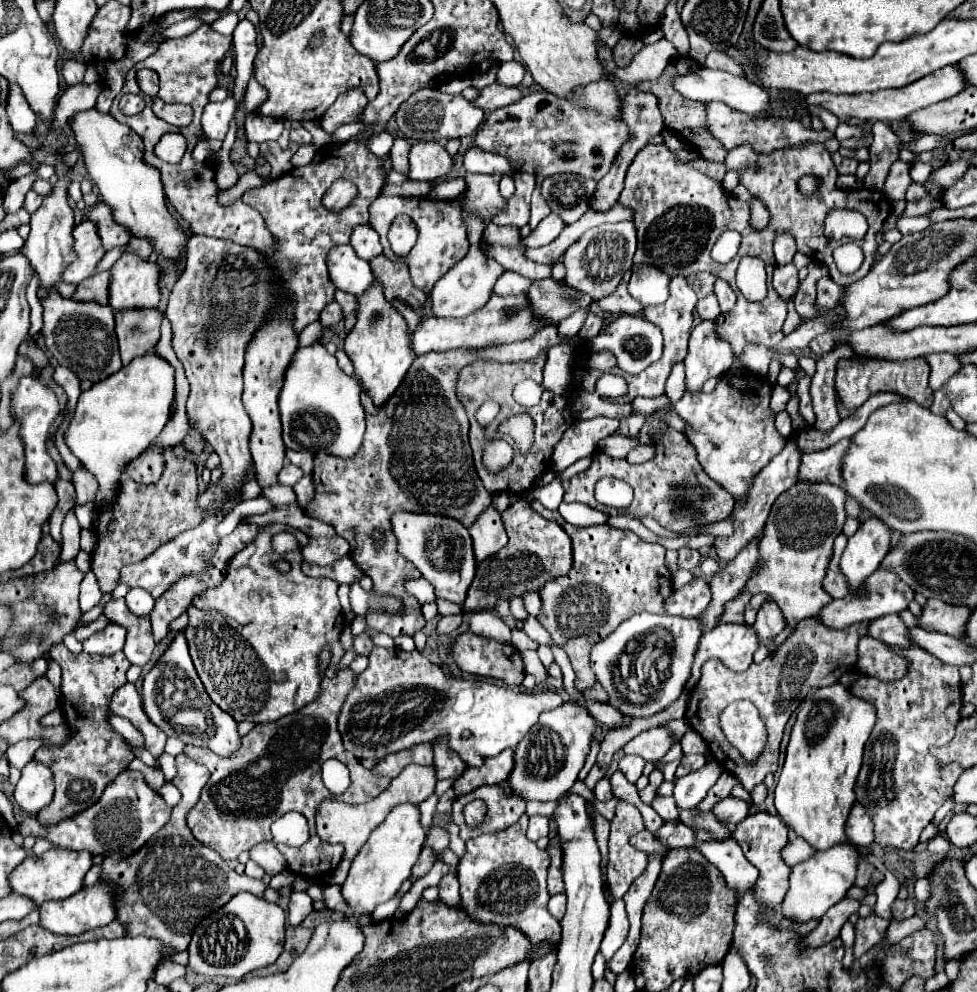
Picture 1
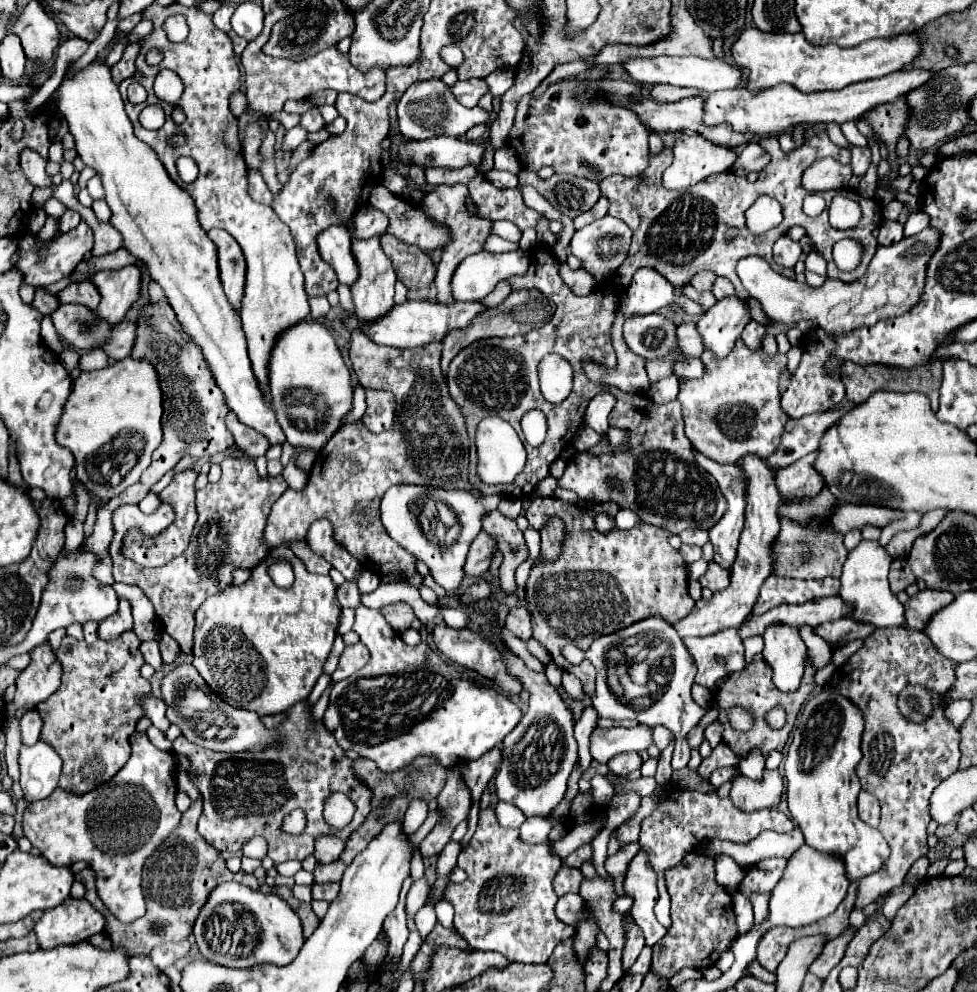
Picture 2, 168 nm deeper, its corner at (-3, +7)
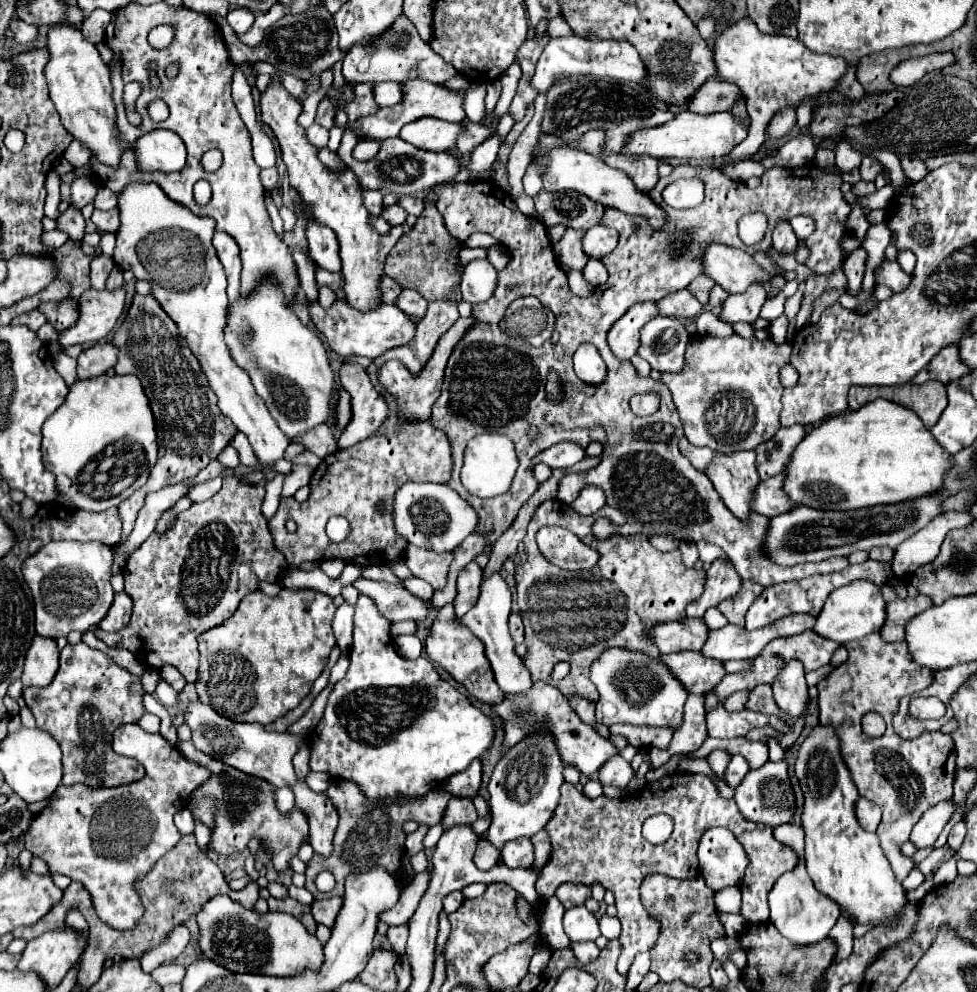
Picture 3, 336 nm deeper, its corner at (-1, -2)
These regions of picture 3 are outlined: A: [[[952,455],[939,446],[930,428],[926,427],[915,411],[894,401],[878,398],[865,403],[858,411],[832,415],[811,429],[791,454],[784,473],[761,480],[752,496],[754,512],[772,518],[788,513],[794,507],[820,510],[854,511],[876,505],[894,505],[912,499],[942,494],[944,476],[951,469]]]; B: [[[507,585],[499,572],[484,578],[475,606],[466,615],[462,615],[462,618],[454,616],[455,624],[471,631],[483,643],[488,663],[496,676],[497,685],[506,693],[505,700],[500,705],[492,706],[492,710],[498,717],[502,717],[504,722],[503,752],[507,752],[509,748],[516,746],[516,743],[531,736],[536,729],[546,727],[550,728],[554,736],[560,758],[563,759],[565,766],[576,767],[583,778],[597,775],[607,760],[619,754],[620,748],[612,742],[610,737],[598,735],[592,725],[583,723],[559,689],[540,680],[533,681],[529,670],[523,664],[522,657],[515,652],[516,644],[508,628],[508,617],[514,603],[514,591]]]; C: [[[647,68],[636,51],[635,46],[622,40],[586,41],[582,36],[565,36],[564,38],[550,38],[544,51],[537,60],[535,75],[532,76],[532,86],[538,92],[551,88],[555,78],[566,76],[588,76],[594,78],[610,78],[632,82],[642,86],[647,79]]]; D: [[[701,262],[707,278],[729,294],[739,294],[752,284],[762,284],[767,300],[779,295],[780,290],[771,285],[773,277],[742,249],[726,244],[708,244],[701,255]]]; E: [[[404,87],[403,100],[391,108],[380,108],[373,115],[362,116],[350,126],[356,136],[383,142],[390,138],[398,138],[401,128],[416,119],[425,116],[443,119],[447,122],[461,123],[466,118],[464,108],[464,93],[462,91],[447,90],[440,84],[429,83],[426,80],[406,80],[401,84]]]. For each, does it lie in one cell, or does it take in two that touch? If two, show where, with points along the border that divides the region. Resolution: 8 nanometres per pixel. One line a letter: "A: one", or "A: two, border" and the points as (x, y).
A: two, border (785, 472), (782, 488), (794, 506)
B: two, border (534, 682), (522, 693), (506, 694)
C: one
D: one
E: one

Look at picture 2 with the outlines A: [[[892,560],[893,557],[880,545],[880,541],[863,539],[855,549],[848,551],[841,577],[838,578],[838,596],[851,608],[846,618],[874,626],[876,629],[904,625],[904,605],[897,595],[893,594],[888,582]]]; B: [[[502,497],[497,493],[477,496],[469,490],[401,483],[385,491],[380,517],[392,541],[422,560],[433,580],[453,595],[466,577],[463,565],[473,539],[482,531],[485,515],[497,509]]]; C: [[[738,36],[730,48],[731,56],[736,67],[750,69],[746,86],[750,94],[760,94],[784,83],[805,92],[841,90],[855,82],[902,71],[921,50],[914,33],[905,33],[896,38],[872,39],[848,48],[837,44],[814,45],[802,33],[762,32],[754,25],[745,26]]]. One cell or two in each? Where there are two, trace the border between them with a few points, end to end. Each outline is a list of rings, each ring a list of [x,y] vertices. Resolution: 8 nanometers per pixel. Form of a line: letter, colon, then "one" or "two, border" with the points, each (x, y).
A: one
B: one
C: one

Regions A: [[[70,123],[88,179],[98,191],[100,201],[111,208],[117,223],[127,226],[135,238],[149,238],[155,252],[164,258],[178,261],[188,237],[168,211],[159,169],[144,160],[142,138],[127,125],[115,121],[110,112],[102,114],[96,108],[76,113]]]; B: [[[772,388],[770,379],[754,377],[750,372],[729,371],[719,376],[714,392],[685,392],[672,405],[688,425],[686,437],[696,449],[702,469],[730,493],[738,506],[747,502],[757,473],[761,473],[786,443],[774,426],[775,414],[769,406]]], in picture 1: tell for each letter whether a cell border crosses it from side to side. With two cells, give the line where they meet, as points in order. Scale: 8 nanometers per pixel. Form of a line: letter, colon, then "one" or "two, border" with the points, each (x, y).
A: one
B: one

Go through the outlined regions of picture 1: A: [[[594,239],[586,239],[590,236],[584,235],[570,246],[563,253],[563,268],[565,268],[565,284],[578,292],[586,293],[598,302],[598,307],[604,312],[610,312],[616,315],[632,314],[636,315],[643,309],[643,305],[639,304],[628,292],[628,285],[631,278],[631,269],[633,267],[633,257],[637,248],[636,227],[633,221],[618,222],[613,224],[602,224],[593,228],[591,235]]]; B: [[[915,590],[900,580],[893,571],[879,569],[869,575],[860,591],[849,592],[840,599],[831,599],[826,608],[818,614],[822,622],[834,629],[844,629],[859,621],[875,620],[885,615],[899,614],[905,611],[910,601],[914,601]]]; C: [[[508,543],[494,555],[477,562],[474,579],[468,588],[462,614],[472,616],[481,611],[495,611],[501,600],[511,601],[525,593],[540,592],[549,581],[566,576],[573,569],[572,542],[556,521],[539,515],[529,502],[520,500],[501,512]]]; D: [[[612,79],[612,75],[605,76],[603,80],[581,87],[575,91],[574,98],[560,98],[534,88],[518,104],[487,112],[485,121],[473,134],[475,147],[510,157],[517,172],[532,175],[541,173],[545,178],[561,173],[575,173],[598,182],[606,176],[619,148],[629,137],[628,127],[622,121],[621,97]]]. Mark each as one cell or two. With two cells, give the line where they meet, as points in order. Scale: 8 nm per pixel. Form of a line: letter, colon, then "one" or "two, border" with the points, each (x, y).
A: two, border (630, 272), (627, 271), (622, 276), (617, 287), (598, 301)
B: one
C: one
D: one

